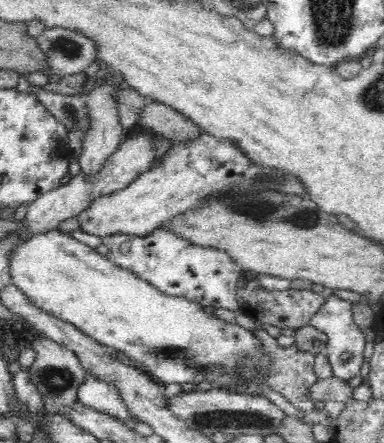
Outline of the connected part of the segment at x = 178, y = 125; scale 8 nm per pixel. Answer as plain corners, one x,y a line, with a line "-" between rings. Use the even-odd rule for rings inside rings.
149,100
143,110
143,118
139,123
150,128
156,137
184,142
193,141
203,136
203,129
184,114
180,114
171,106

